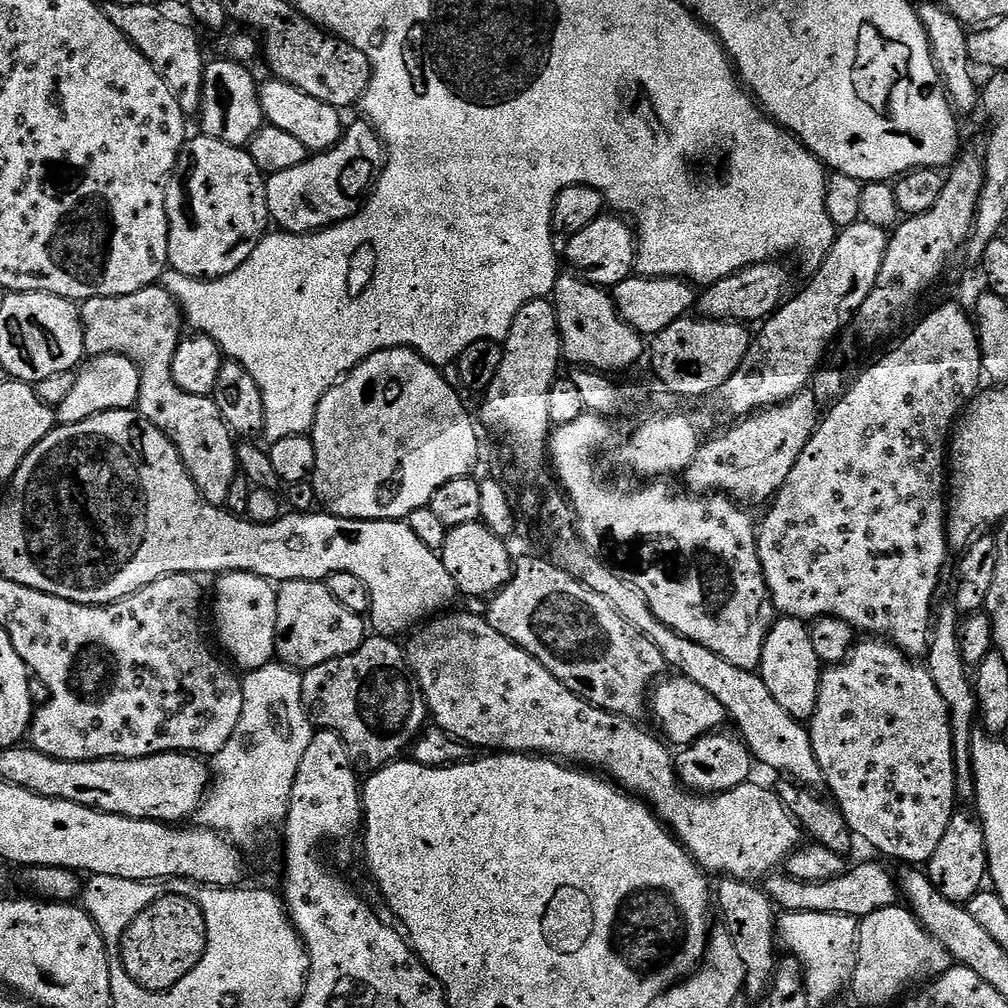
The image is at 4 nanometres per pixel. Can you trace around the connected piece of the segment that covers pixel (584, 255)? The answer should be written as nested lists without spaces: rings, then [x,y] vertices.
[[[616,214],[599,216],[586,230],[567,237],[562,256],[568,259],[573,273],[588,284],[597,284],[599,288],[611,290],[618,282],[633,275],[636,266],[636,234],[633,225],[627,219]]]

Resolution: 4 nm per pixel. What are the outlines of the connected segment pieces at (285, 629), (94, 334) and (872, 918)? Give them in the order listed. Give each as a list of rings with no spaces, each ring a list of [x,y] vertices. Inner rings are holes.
[[[285,580],[279,585],[276,601],[274,656],[281,664],[307,670],[322,662],[354,654],[366,639],[366,620],[354,614],[330,594],[327,583],[318,580]]]
[[[162,286],[143,288],[134,294],[125,296],[95,296],[79,305],[80,322],[84,325],[84,351],[93,356],[125,356],[134,361],[140,368],[140,389],[136,399],[136,408],[145,416],[178,450],[190,478],[204,495],[204,500],[217,506],[227,505],[230,494],[230,482],[238,475],[236,466],[236,444],[233,433],[229,432],[222,414],[212,396],[186,394],[174,382],[172,363],[174,350],[178,350],[182,333],[186,328],[184,313],[180,311],[179,302]]]
[[[904,906],[878,910],[859,921],[855,957],[856,969],[852,972],[850,992],[864,1004],[888,1004],[896,999],[899,1001],[909,991],[907,988],[911,984],[919,985],[929,978],[941,976],[954,964],[946,949]]]

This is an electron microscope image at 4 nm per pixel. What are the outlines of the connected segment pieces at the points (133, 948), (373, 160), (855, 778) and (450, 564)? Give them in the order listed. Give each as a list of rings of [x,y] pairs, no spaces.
[[[165,893],[138,914],[120,943],[120,960],[137,988],[166,992],[201,961],[208,949],[208,923],[197,901]]]
[[[359,122],[345,127],[344,135],[330,150],[309,155],[302,166],[268,176],[268,215],[277,229],[286,232],[321,232],[349,220],[360,211],[366,197],[384,173],[384,144],[372,125]]]
[[[864,638],[849,651],[842,663],[831,665],[821,675],[820,689],[816,712],[810,721],[814,758],[818,758],[818,766],[824,775],[826,788],[832,791],[831,799],[836,808],[844,816],[853,837],[865,840],[872,848],[877,848],[884,856],[893,856],[896,860],[904,860],[908,866],[927,865],[928,859],[938,850],[938,842],[942,842],[942,834],[946,834],[946,826],[950,826],[950,818],[958,808],[956,794],[956,771],[954,770],[954,752],[952,750],[952,731],[950,730],[950,710],[938,694],[938,686],[934,686],[934,678],[930,678],[927,667],[915,659],[909,658],[895,644],[883,638]]]
[[[483,522],[454,526],[446,534],[446,546],[438,553],[450,578],[454,578],[457,593],[463,596],[491,598],[510,582],[514,567],[514,555],[508,549],[509,541],[491,532]]]

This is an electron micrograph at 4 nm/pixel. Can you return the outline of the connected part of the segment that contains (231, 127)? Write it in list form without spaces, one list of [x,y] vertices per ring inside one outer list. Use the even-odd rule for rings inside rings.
[[[223,58],[224,60],[209,59],[204,66],[204,85],[202,86],[202,98],[200,99],[200,123],[199,131],[210,138],[218,138],[218,142],[226,142],[235,148],[244,148],[258,130],[264,127],[266,121],[260,105],[260,89],[258,80],[252,77],[252,68],[241,64],[239,60]]]

